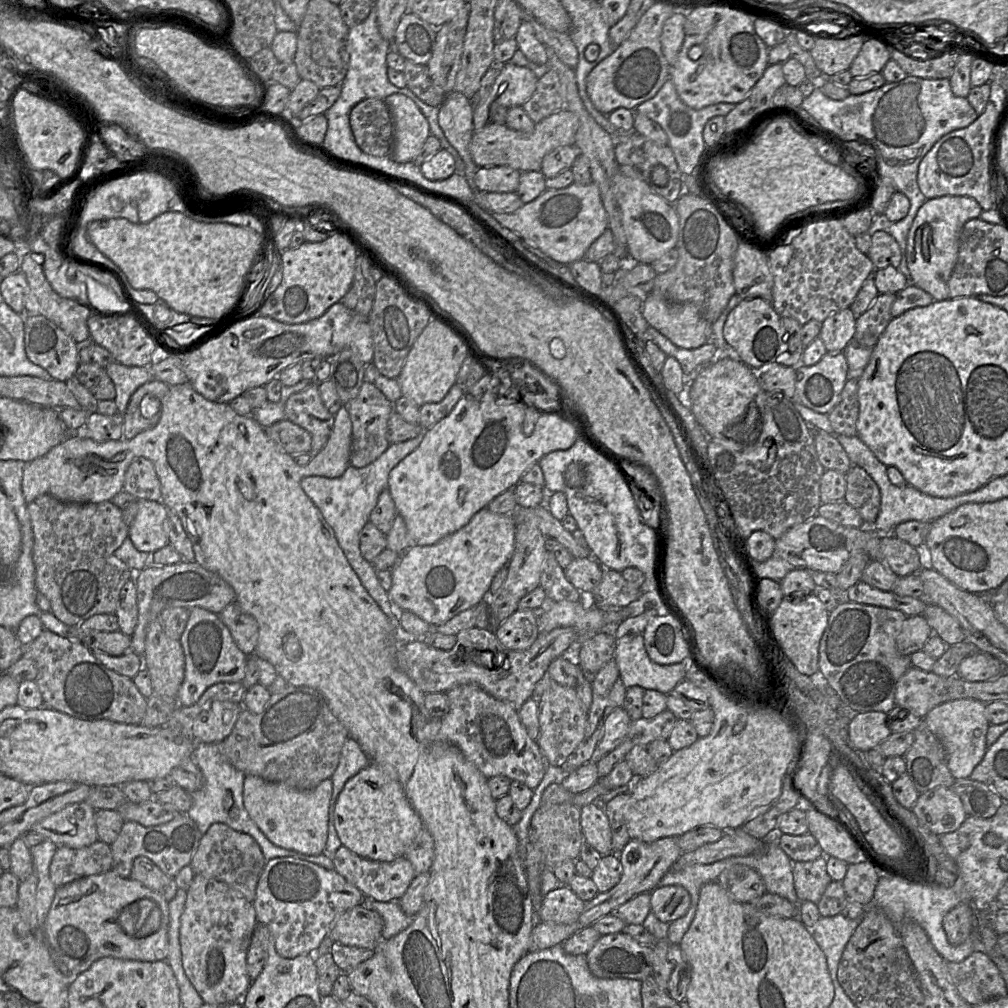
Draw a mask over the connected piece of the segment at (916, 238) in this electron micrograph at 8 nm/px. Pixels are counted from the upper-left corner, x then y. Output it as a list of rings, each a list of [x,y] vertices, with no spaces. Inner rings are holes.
[[[941,196],[927,199],[919,208],[907,237],[906,257],[911,274],[910,283],[929,293],[936,301],[948,299],[948,281],[958,259],[960,233],[964,224],[971,219],[979,218],[981,212],[979,203],[969,196]]]

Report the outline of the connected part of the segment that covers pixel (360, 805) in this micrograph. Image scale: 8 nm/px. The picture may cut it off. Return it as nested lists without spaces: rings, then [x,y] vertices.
[[[371,762],[345,783],[336,801],[334,827],[342,845],[358,856],[374,861],[392,862],[399,857],[405,857],[407,849],[423,829],[423,822],[408,800],[396,771],[389,765],[381,766]]]

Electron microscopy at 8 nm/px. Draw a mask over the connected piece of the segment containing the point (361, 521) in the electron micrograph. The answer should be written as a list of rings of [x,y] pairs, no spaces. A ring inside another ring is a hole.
[[[424,431],[413,439],[390,444],[387,450],[374,462],[363,468],[355,468],[349,465],[344,474],[338,478],[307,476],[300,482],[303,491],[321,511],[326,522],[333,528],[339,546],[358,575],[362,585],[398,629],[401,629],[400,621],[392,613],[391,599],[388,592],[381,586],[373,564],[367,561],[360,552],[360,533],[364,525],[368,523],[370,514],[378,502],[379,495],[388,487],[389,473],[420,445],[423,437]]]

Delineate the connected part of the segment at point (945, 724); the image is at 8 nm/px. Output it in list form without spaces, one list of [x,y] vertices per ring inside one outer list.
[[[976,699],[950,700],[934,707],[923,718],[929,730],[942,743],[948,768],[955,779],[969,778],[986,753],[990,723],[985,716],[985,707],[986,703]]]

